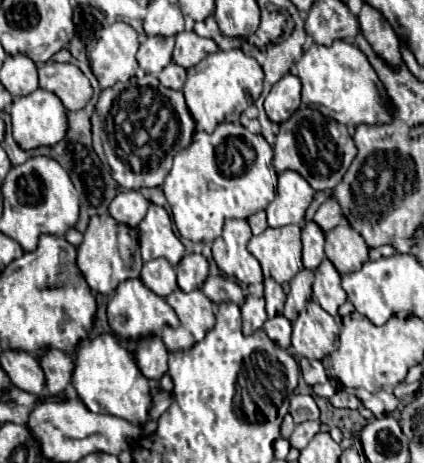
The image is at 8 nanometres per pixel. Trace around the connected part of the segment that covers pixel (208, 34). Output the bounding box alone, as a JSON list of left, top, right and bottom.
[194,16,218,38]

